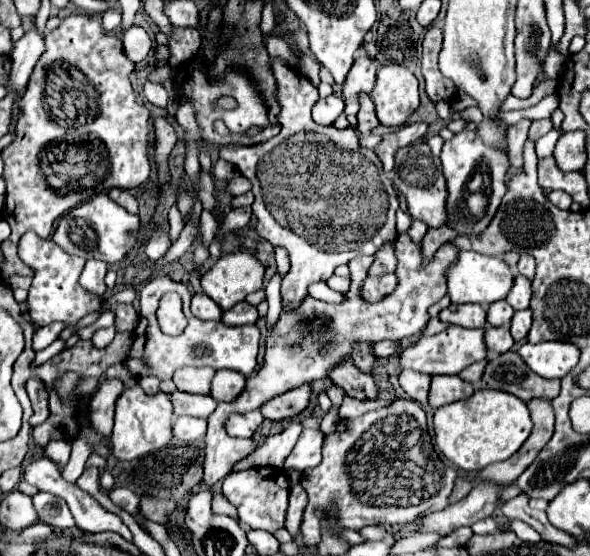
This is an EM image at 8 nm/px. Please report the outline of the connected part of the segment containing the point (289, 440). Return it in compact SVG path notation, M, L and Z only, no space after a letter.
M293 423L289 425L285 431L267 437L265 445L261 449L255 449L251 455L247 455L247 459L235 463L233 471L245 471L245 469L253 469L257 465L267 465L267 467L275 467L281 469L285 457L291 453L291 449L295 447L299 433L303 431L301 423Z

